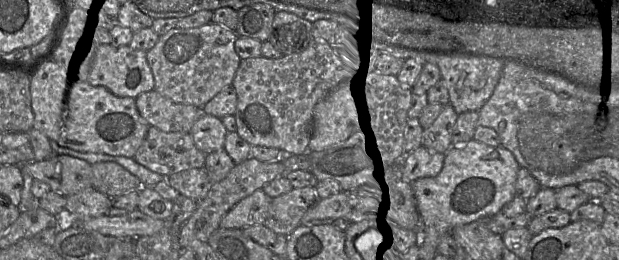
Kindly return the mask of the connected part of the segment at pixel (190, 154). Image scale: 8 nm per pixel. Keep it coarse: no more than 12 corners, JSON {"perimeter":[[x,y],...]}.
{"perimeter":[[149,127],[133,158],[168,178],[204,168],[190,133]]}

